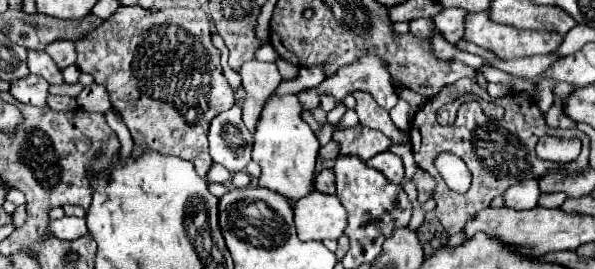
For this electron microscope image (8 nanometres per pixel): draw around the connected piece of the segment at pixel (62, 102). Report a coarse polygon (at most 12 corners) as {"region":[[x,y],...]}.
{"region":[[49,96],[53,110],[73,110],[77,106],[71,96]]}

